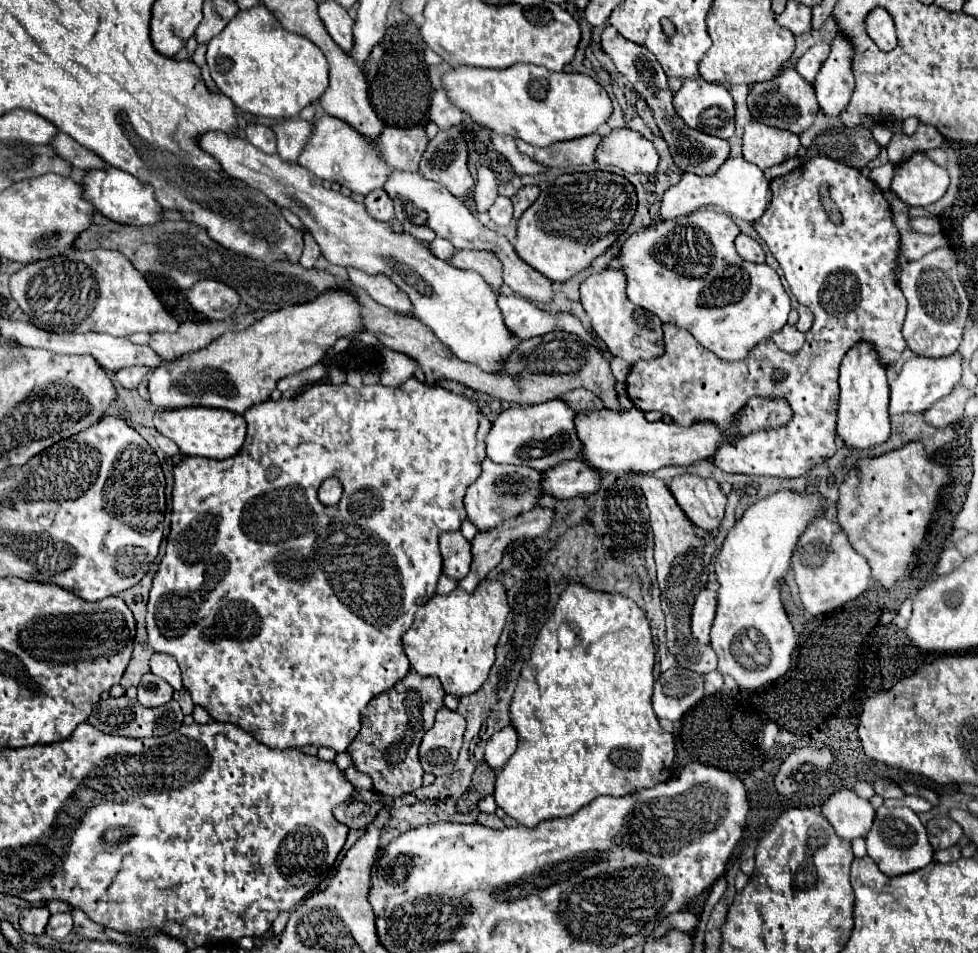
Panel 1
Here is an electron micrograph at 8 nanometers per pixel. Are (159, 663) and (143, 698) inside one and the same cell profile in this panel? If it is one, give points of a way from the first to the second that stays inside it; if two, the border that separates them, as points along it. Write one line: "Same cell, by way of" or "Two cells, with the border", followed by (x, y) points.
Two cells, with the border (151, 671), (161, 679), (166, 680), (175, 691)

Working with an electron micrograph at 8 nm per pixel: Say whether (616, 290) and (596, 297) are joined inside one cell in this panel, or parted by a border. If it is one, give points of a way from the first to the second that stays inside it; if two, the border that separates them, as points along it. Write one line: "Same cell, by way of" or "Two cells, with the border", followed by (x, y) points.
Same cell, by way of (591, 290), (594, 298)

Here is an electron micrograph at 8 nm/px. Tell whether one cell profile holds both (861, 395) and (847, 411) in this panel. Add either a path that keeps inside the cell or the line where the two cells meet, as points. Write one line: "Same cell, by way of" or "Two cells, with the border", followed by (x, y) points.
Same cell, by way of (846, 410)

